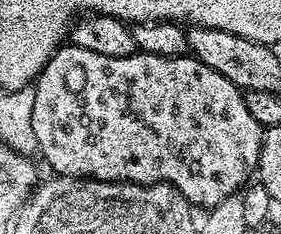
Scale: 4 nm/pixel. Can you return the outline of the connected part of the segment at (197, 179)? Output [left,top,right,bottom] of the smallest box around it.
[33,44,265,208]

